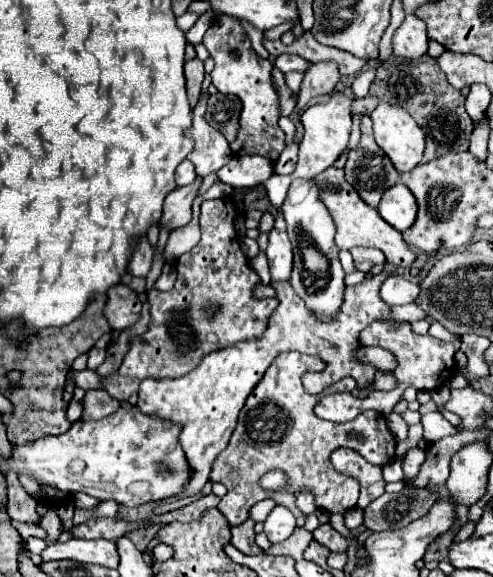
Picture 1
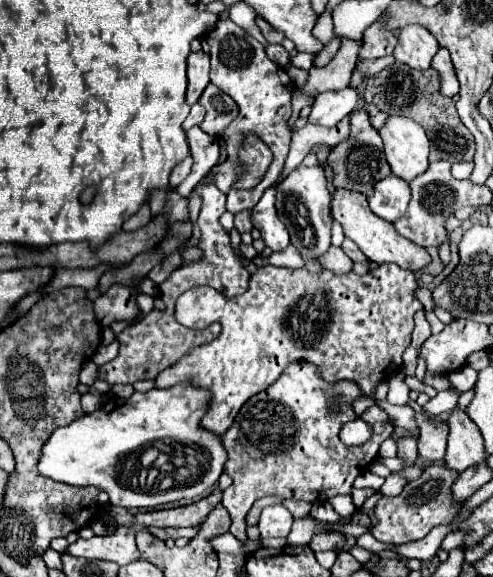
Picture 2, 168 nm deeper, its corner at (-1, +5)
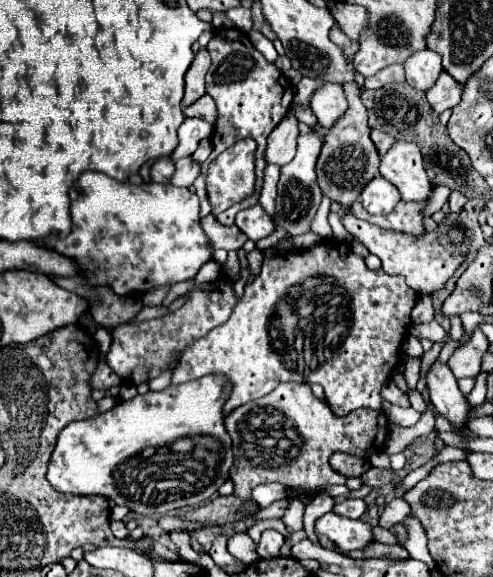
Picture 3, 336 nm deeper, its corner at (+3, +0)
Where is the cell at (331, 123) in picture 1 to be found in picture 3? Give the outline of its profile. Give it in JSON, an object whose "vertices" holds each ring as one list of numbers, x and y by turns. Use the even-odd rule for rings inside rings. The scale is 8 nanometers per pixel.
{"vertices":[[325,82,323,88,317,88,317,92,313,92,311,108,319,120,319,126,331,128,335,124,335,120,347,110,343,86]]}

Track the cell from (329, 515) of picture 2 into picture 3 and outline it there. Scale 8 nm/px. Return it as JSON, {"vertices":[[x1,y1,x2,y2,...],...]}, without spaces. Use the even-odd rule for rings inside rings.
{"vertices":[[333,512,325,514,315,524,315,534,329,536,343,552,363,550,373,542,373,528,363,520,351,520]]}

